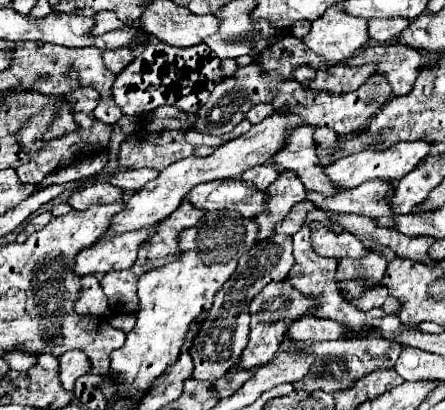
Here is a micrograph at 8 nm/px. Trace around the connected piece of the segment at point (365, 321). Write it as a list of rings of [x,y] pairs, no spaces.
[[[303,225],[295,235],[293,235],[293,241],[295,241],[295,249],[293,249],[293,255],[295,255],[295,265],[291,267],[289,275],[287,275],[287,283],[291,283],[295,289],[299,289],[303,295],[311,297],[315,301],[315,307],[311,307],[313,315],[317,319],[331,319],[331,321],[337,321],[345,327],[345,335],[347,337],[357,337],[363,327],[375,327],[381,333],[395,333],[395,331],[405,331],[405,325],[399,321],[397,315],[385,315],[381,309],[373,309],[373,311],[357,311],[355,307],[349,307],[337,287],[335,287],[335,267],[337,267],[337,259],[325,259],[325,257],[319,257],[313,247],[311,247],[311,227],[309,225]]]

